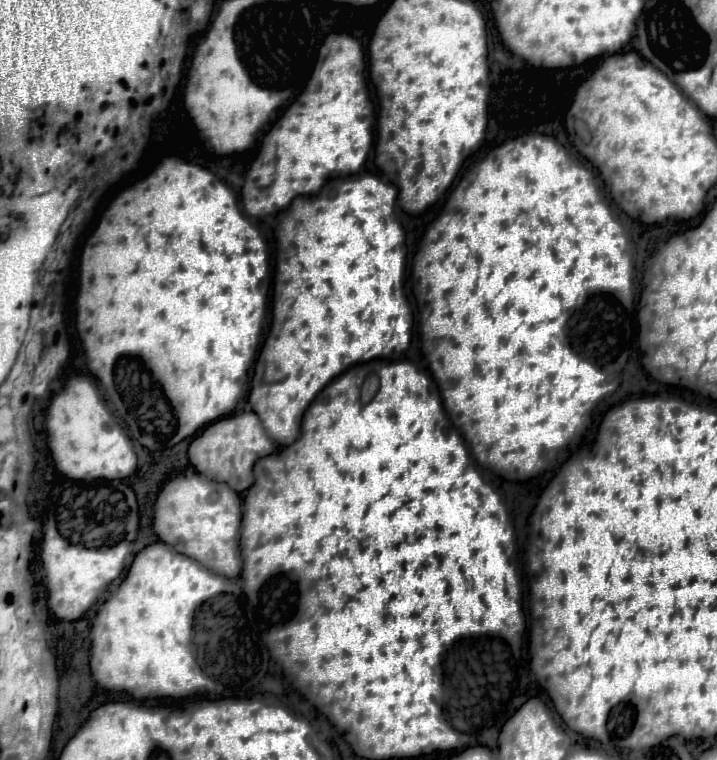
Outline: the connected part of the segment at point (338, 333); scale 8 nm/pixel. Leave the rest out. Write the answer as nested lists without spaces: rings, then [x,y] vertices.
[[[360,174],[354,178],[332,178],[324,184],[322,192],[312,196],[312,198],[304,198],[298,196],[294,198],[294,202],[290,204],[290,208],[286,212],[282,212],[278,216],[278,248],[280,248],[280,256],[282,264],[278,266],[278,274],[276,274],[276,292],[274,292],[274,308],[276,308],[276,322],[282,324],[278,334],[270,334],[254,368],[254,378],[252,378],[252,392],[248,396],[248,404],[252,408],[252,412],[258,414],[258,418],[262,420],[266,432],[270,434],[270,438],[280,446],[286,448],[290,446],[298,434],[300,434],[300,422],[302,422],[302,414],[308,408],[308,404],[314,400],[314,396],[334,378],[338,378],[344,370],[360,364],[360,362],[370,362],[372,358],[376,360],[385,360],[389,362],[396,362],[407,360],[404,355],[408,348],[411,348],[411,331],[413,326],[414,310],[416,303],[414,303],[413,295],[409,297],[404,290],[405,280],[411,280],[411,273],[406,273],[404,276],[405,265],[407,259],[407,250],[405,247],[404,231],[398,222],[394,220],[394,202],[396,202],[396,194],[398,190],[393,186],[388,186],[387,183],[381,181],[377,177],[368,174]]]

